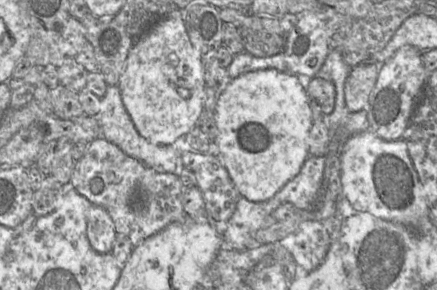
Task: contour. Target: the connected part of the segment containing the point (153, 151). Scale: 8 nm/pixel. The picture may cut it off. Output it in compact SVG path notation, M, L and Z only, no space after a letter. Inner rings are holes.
M108 85L107 92L101 98L101 109L97 118L101 128L100 136L116 144L126 154L140 160L147 166L160 172L174 173L180 176L184 165L178 151L172 145L152 144L138 133L122 102L118 86Z

